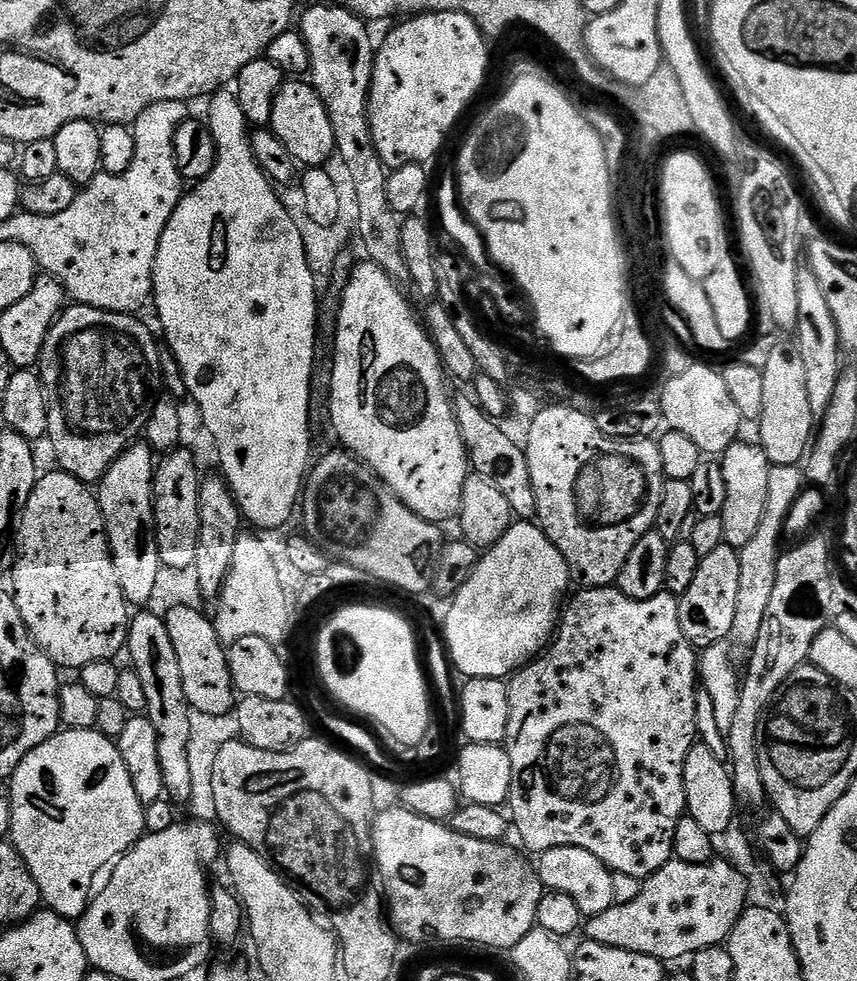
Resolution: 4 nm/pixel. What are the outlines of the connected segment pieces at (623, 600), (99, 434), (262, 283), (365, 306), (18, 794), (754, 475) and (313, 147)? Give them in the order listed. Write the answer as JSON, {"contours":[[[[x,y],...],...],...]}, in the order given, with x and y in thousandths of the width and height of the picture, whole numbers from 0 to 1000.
{"contours":[[[[718,597],[708,599],[681,599],[669,610],[662,613],[660,619],[657,621],[656,627],[651,633],[651,643],[648,645],[646,651],[638,657],[637,664],[627,669],[624,673],[611,678],[606,685],[601,686],[592,694],[593,710],[595,712],[595,736],[593,737],[593,748],[590,751],[590,761],[595,769],[595,781],[597,782],[597,800],[595,801],[595,809],[593,810],[592,823],[597,824],[595,827],[595,836],[600,841],[600,848],[607,851],[607,856],[617,864],[622,871],[629,871],[637,866],[646,866],[656,862],[670,862],[679,866],[688,866],[688,871],[693,871],[693,875],[698,875],[706,881],[708,885],[713,885],[715,889],[725,889],[726,891],[735,891],[755,895],[762,893],[768,887],[772,887],[772,883],[777,883],[779,878],[785,876],[786,870],[786,846],[791,846],[791,838],[797,836],[800,831],[803,819],[800,818],[800,797],[798,796],[798,786],[800,785],[800,773],[805,769],[807,759],[813,757],[814,747],[812,745],[812,707],[814,704],[814,665],[807,660],[806,654],[800,650],[800,646],[796,646],[796,634],[791,634],[791,622],[793,621],[793,613],[783,603],[776,601],[769,603],[763,610],[754,610],[753,612],[741,612],[730,606],[726,606],[723,600]]],[[[85,309],[76,313],[61,330],[58,340],[47,359],[44,382],[56,402],[56,443],[65,469],[74,480],[81,481],[97,493],[111,494],[128,479],[128,475],[165,448],[177,413],[189,391],[187,382],[188,352],[177,338],[163,327],[165,323],[147,318],[114,316],[110,312]]],[[[258,92],[254,94],[249,94],[245,101],[242,103],[243,106],[243,118],[240,117],[240,125],[243,131],[247,135],[247,140],[252,146],[252,164],[250,169],[245,173],[245,177],[240,177],[240,181],[232,185],[228,189],[229,192],[225,196],[216,195],[210,202],[210,208],[203,214],[203,218],[198,222],[198,226],[194,226],[194,234],[189,234],[189,247],[184,247],[184,259],[180,263],[180,279],[177,280],[177,306],[180,311],[182,310],[182,322],[187,325],[187,330],[191,333],[191,343],[194,346],[195,354],[200,355],[202,361],[208,365],[208,373],[212,377],[215,382],[215,388],[219,394],[219,404],[222,408],[233,415],[233,424],[238,427],[238,432],[243,435],[243,440],[247,443],[247,449],[252,452],[252,461],[257,464],[257,473],[261,478],[259,478],[259,484],[263,489],[266,490],[267,497],[271,498],[271,505],[275,507],[275,515],[280,517],[281,527],[286,531],[289,530],[294,534],[300,534],[303,538],[327,538],[336,529],[341,526],[341,521],[347,521],[348,511],[352,506],[352,498],[357,492],[357,482],[362,477],[362,468],[359,469],[359,464],[364,461],[364,452],[366,452],[366,445],[363,440],[363,436],[359,433],[359,423],[362,422],[362,402],[363,402],[363,387],[364,380],[370,374],[370,364],[371,356],[369,357],[369,334],[371,334],[370,327],[370,313],[371,313],[371,296],[369,298],[369,286],[371,286],[371,281],[365,277],[362,267],[358,266],[358,255],[357,251],[354,249],[352,239],[350,238],[347,225],[343,220],[331,213],[331,208],[327,205],[327,200],[323,193],[320,191],[317,183],[314,182],[312,176],[303,171],[303,167],[296,161],[296,153],[294,152],[294,140],[292,138],[292,127],[287,120],[287,116],[282,114],[282,108],[279,107],[279,101],[271,92]]],[[[433,267],[417,268],[406,283],[398,318],[390,331],[392,338],[391,367],[389,369],[389,396],[385,418],[386,439],[398,449],[400,456],[424,469],[440,485],[471,513],[495,530],[517,535],[533,525],[539,512],[539,499],[548,483],[546,458],[534,438],[529,409],[523,408],[518,392],[520,378],[511,357],[496,331],[481,319],[468,291],[450,279],[446,271]]],[[[76,741],[63,747],[54,756],[49,756],[49,760],[35,765],[30,773],[26,773],[26,777],[14,786],[12,792],[12,810],[12,858],[26,871],[35,891],[40,891],[48,918],[69,934],[85,940],[92,939],[113,904],[112,892],[121,884],[125,886],[134,882],[170,848],[170,824],[156,805],[156,797],[152,797],[152,785],[147,785],[147,777],[142,773],[137,755],[120,750],[111,742]]],[[[882,451],[854,453],[846,459],[840,474],[842,483],[847,486],[847,516],[840,522],[845,554],[862,561],[870,557],[870,552],[875,552],[875,548],[880,548],[880,544],[884,544],[884,536],[889,532],[896,511],[898,479],[902,474],[896,472],[896,464]]],[[[341,80],[327,89],[327,95],[320,100],[315,131],[334,149],[347,168],[378,169],[392,154],[390,128],[385,126],[380,108],[376,100],[371,100],[368,90],[363,85],[355,83],[354,86],[352,83]]]]}

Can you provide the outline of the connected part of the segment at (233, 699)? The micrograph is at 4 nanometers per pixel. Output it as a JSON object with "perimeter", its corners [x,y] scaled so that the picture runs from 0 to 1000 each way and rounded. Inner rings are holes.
{"perimeter":[[[204,619],[191,629],[194,642],[198,642],[198,654],[203,654],[203,667],[208,667],[208,683],[212,683],[212,703],[217,703],[219,721],[225,726],[236,728],[267,728],[278,717],[278,706],[271,697],[271,688],[266,678],[264,657],[257,653],[257,647],[252,645],[252,637],[246,631],[237,628],[235,621],[221,619]]]}

